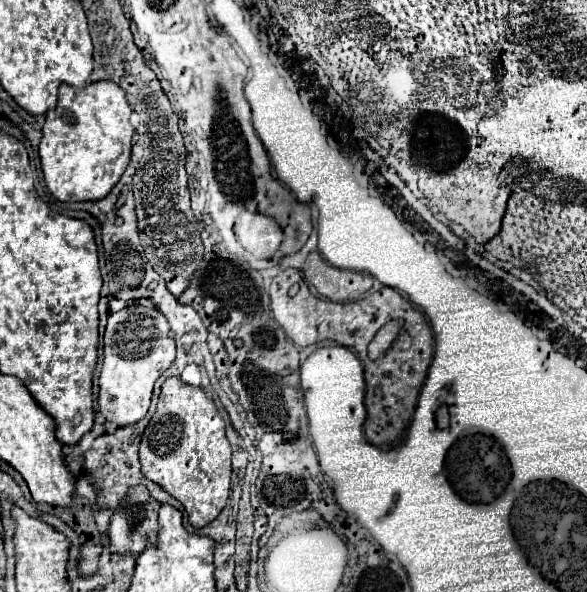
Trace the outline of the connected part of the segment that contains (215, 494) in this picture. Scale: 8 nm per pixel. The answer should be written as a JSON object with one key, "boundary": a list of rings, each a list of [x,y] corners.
{"boundary":[[[166,378],[156,414],[140,440],[140,464],[150,482],[170,492],[186,508],[188,522],[194,528],[210,524],[226,506],[232,472],[230,458],[232,446],[214,400],[202,388],[184,384],[180,378]]]}

